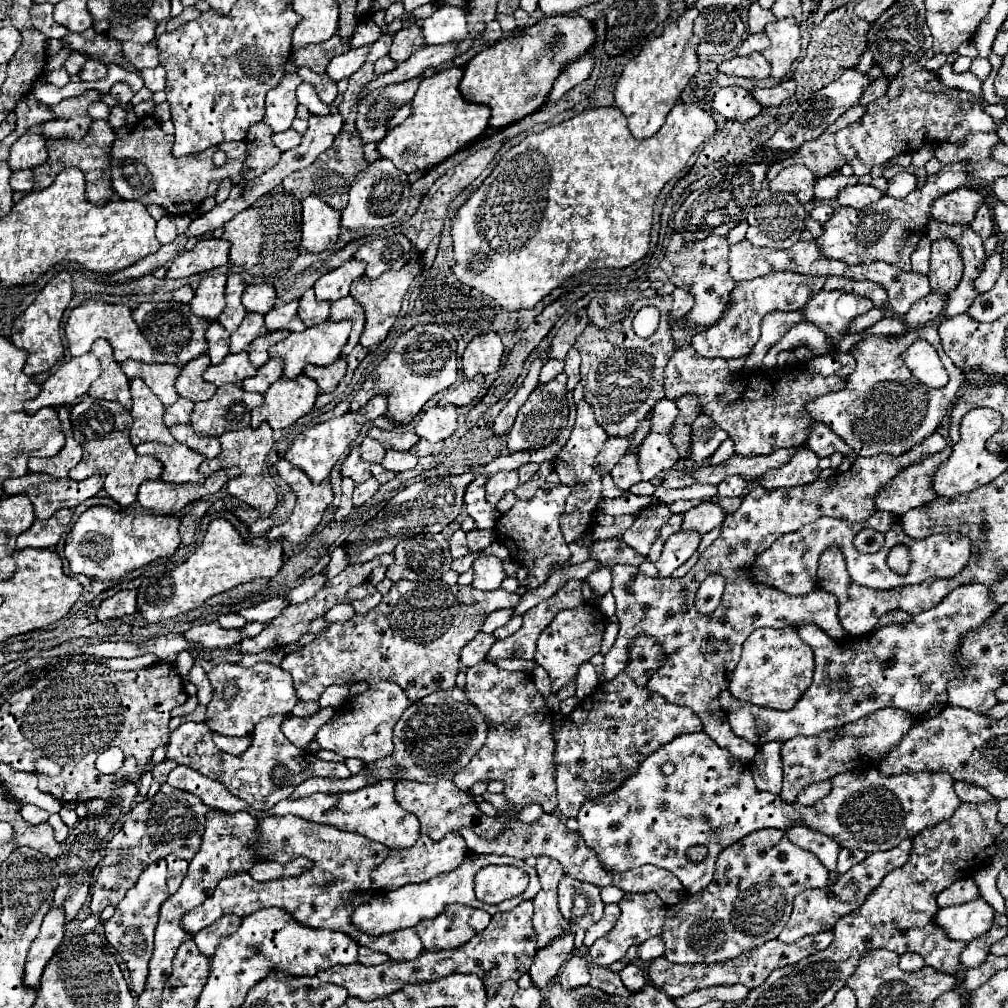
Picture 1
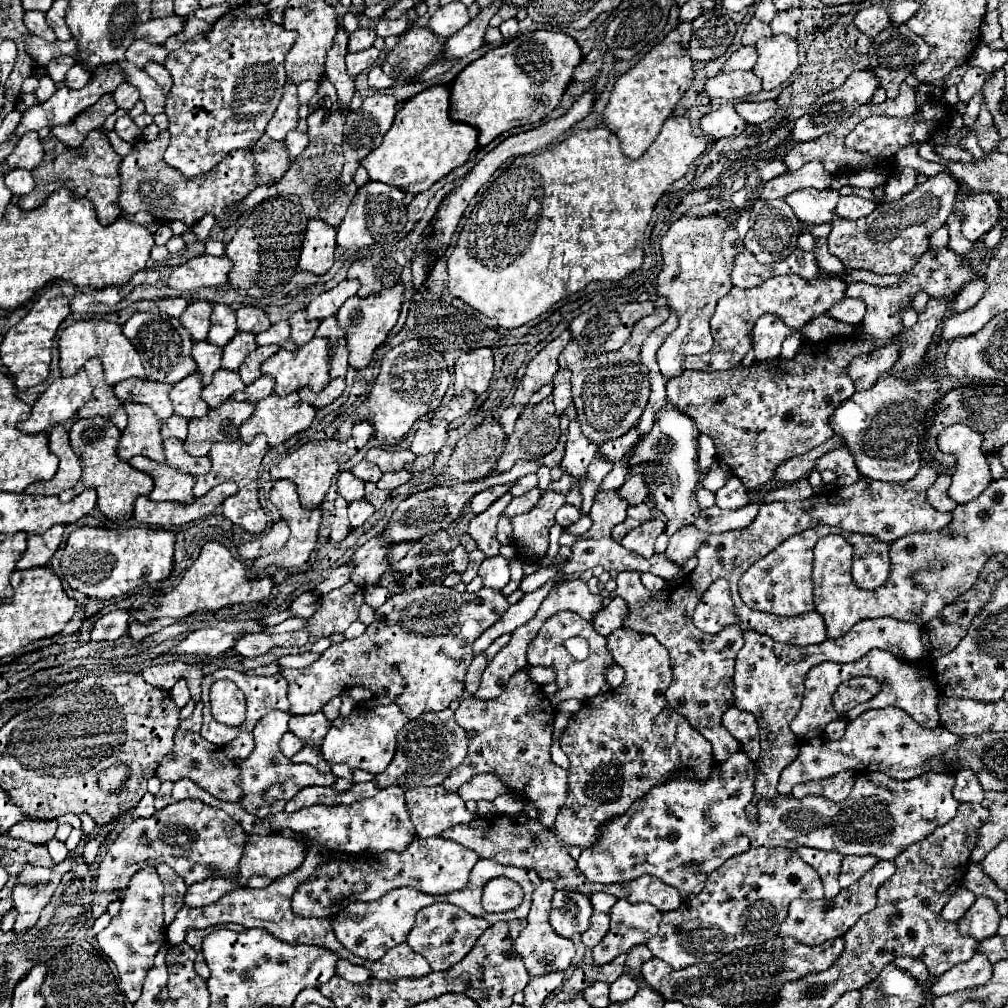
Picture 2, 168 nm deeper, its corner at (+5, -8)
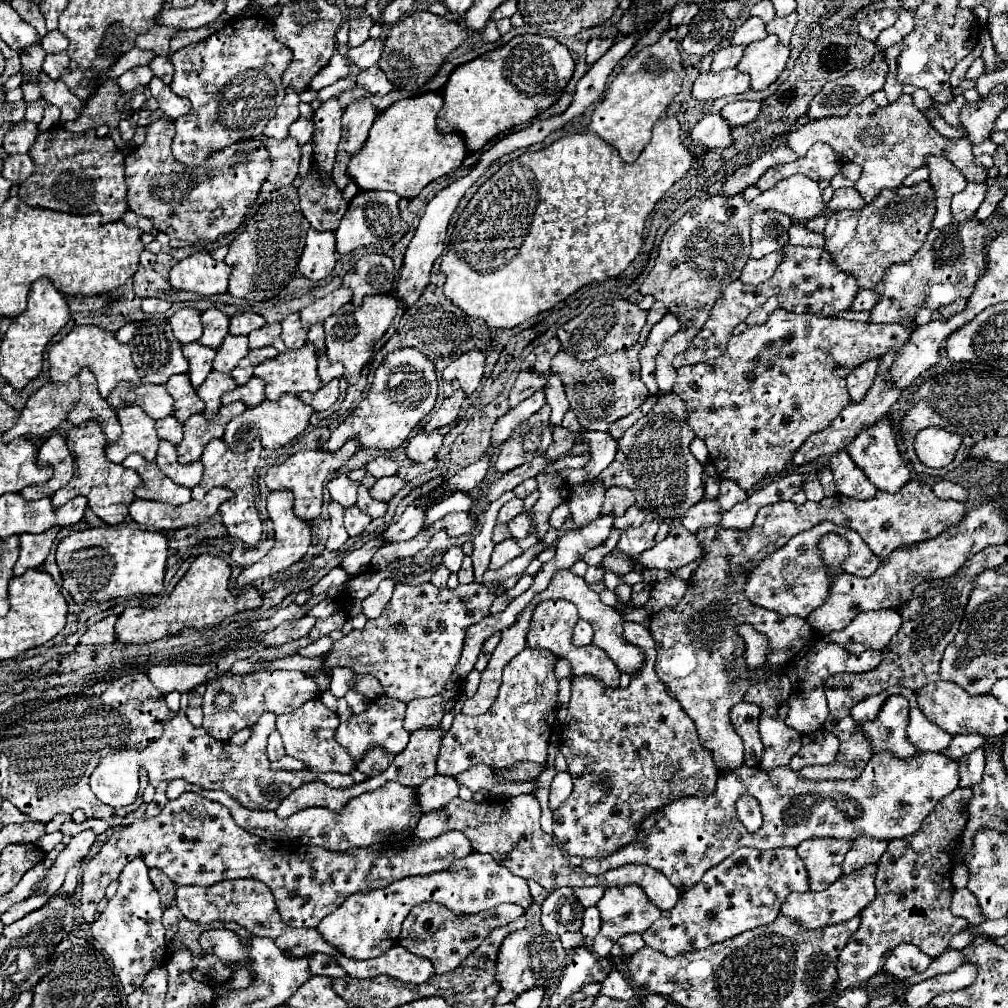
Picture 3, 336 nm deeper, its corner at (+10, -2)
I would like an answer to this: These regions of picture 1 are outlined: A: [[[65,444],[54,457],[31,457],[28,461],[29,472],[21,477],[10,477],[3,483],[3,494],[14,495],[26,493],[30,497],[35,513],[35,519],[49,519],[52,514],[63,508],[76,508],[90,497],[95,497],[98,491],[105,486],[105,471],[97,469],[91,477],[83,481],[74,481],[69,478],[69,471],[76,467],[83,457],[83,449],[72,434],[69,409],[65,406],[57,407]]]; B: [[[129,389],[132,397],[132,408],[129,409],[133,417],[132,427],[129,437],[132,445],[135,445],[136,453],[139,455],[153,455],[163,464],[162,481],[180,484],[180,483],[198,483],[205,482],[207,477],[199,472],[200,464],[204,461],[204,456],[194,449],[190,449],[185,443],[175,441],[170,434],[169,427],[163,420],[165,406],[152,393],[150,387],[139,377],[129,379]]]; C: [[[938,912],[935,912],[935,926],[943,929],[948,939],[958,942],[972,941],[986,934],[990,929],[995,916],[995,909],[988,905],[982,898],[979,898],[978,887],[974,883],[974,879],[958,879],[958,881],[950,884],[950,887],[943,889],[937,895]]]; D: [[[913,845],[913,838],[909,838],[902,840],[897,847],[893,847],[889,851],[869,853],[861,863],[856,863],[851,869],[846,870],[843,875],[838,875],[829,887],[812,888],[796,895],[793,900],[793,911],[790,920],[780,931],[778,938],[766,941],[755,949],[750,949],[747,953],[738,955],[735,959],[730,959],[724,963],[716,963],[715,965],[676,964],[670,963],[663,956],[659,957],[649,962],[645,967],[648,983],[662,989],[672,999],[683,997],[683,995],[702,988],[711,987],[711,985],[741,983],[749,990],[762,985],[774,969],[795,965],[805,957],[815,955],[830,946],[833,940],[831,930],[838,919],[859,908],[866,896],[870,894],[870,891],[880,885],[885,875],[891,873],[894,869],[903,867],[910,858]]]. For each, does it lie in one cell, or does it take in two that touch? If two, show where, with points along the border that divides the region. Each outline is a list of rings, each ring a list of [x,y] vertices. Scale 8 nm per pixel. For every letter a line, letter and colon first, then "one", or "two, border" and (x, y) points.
A: two, border (29, 472), (47, 472), (58, 478), (68, 478)
B: two, border (175, 441), (166, 444), (146, 440), (135, 446)
C: two, border (978, 898), (961, 904), (941, 906), (939, 908)
D: two, border (830, 932), (820, 931), (806, 934), (789, 943), (777, 938)

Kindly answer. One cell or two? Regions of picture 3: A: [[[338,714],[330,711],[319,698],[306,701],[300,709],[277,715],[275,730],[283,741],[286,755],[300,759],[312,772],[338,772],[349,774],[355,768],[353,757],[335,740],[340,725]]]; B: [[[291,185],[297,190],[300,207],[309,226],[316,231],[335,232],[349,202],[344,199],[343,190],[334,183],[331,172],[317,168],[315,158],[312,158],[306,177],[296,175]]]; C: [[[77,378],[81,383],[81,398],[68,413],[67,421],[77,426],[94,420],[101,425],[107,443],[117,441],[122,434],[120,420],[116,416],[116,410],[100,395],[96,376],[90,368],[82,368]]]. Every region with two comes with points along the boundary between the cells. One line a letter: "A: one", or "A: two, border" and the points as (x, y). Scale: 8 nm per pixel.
A: one
B: one
C: one

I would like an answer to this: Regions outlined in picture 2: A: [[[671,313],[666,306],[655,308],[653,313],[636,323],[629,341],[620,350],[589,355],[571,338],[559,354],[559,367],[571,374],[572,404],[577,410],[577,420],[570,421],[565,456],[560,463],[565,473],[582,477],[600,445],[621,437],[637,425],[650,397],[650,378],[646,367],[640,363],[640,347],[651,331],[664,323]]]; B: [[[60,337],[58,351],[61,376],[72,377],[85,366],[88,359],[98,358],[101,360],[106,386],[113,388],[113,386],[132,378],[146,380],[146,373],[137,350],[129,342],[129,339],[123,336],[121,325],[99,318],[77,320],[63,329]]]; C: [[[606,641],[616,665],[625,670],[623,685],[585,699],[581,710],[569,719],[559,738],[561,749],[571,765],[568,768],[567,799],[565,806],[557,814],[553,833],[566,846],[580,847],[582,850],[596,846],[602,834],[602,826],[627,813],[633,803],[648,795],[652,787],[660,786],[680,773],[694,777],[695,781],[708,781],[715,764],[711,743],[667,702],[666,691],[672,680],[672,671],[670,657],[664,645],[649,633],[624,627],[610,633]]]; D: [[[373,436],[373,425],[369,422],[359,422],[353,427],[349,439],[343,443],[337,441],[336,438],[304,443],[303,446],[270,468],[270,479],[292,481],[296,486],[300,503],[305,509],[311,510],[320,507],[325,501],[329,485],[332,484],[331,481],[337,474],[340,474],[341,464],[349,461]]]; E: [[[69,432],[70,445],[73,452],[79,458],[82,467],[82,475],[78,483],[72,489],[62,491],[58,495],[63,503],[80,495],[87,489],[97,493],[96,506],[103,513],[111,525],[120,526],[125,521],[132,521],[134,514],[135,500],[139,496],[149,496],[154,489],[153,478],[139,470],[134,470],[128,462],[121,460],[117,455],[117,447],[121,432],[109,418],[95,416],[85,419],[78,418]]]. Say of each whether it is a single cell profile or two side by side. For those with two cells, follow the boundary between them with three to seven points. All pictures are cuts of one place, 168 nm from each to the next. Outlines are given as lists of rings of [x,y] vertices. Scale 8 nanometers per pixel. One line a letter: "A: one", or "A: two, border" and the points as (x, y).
A: two, border (575, 420), (579, 423), (580, 430), (590, 440), (599, 445)
B: one
C: one
D: one
E: one

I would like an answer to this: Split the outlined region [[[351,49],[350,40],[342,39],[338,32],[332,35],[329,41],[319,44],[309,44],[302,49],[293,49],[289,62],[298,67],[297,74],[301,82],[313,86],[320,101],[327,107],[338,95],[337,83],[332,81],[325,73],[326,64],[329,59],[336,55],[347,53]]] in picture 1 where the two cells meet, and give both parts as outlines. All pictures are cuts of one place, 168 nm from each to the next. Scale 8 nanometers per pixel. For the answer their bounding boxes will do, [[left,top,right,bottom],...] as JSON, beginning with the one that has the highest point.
[[289,32,351,73],[297,67,338,107]]

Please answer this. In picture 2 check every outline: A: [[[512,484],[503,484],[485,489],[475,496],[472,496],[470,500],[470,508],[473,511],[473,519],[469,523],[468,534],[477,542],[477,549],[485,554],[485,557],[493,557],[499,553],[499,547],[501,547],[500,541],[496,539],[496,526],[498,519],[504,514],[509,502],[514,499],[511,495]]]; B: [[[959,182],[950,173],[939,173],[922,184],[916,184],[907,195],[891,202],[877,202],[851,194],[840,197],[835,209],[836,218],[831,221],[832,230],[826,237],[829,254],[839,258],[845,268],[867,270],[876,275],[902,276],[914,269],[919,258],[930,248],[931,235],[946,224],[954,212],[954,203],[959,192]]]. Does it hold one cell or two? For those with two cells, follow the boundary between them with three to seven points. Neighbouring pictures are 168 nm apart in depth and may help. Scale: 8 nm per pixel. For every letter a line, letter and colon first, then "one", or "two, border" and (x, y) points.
A: two, border (509, 492), (501, 495), (485, 510), (475, 515)
B: two, border (878, 204), (868, 214), (860, 218), (836, 218)

